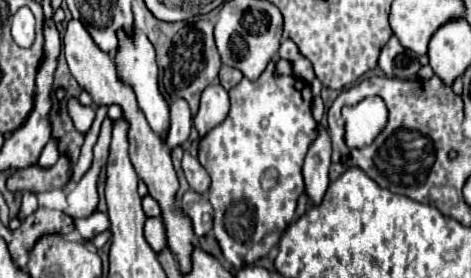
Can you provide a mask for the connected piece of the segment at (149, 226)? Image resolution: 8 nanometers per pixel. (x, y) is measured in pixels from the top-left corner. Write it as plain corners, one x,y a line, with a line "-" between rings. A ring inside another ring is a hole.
146,218
144,224
144,236
154,252
160,252
164,248
164,230
160,218

